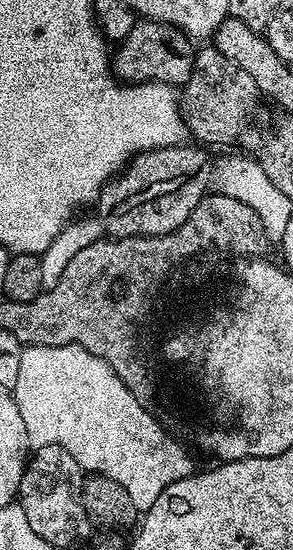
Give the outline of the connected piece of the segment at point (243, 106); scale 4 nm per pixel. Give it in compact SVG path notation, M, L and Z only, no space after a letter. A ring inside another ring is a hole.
M204 46L195 52L195 67L188 83L182 87L182 114L187 130L212 143L240 142L248 147L260 139L260 131L252 127L252 122L260 111L261 96L254 81L239 65L222 57L215 47Z

